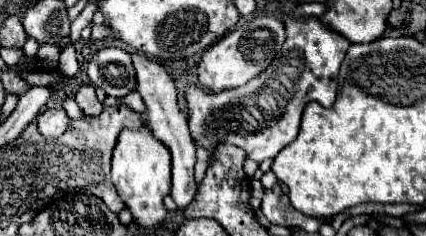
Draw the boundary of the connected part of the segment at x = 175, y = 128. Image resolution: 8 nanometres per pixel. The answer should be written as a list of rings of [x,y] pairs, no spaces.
[[[134,51],[132,53],[132,65],[136,71],[136,91],[142,95],[146,107],[148,107],[148,127],[152,129],[156,139],[162,139],[162,143],[168,145],[172,151],[172,189],[170,197],[176,201],[178,209],[186,209],[188,203],[194,199],[196,193],[196,181],[194,181],[194,163],[196,163],[196,145],[194,139],[190,137],[188,129],[188,117],[180,109],[176,101],[176,87],[174,79],[166,73],[166,69],[158,63],[148,59],[144,53]]]

